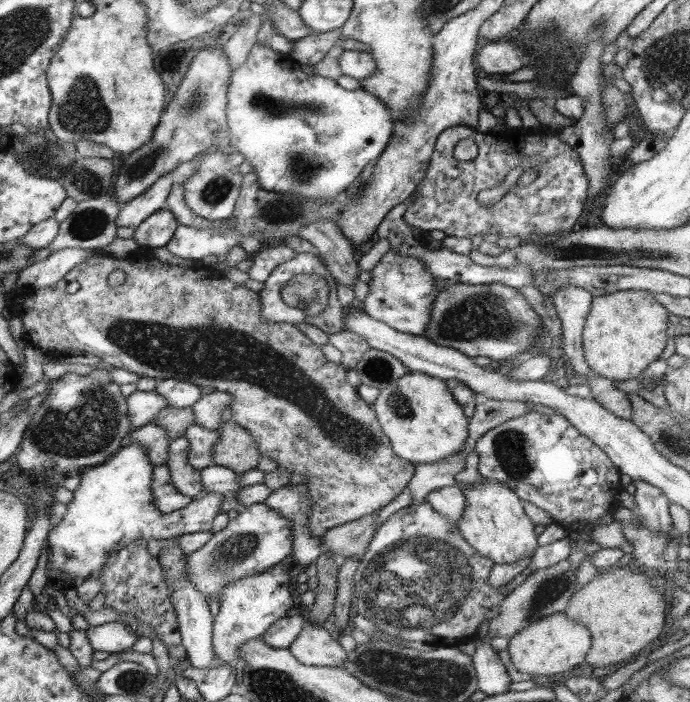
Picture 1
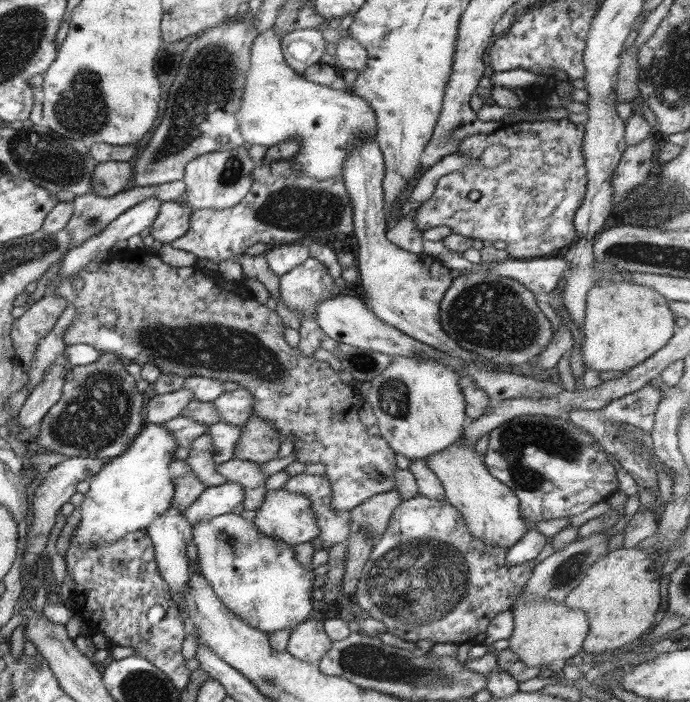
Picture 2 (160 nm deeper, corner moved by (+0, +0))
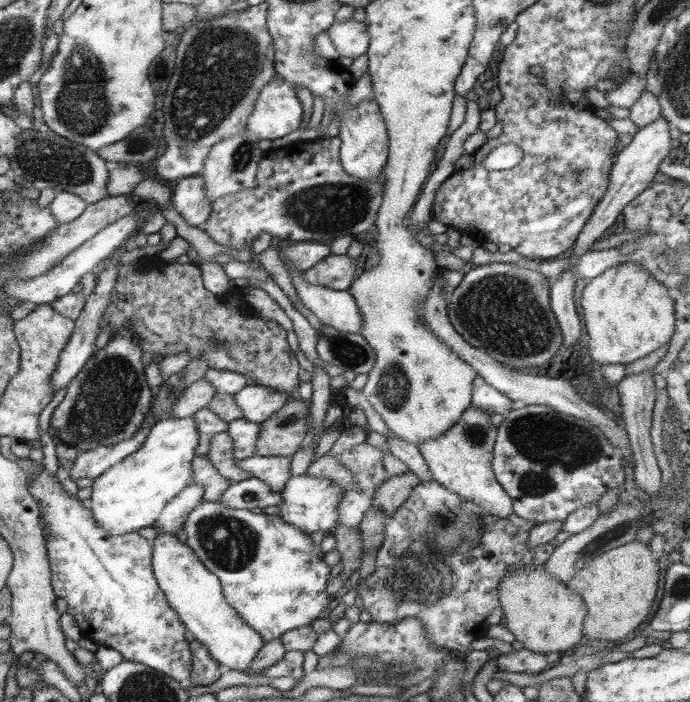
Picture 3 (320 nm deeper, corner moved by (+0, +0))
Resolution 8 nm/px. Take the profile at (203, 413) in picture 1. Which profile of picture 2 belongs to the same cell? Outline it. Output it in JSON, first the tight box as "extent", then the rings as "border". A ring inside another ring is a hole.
{"extent":[214,386,253,426],"border":[[[242,386],[230,392],[225,392],[216,400],[214,406],[222,415],[222,421],[242,426],[253,415],[252,393]]]}

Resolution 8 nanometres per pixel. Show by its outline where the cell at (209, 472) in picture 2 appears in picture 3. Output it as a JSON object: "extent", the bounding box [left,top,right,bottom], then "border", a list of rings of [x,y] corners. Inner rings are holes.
{"extent":[205,432,251,483],"border":[[[227,432],[218,433],[212,436],[210,453],[205,457],[212,461],[224,478],[237,483],[250,478],[251,474],[237,465],[239,461],[234,458],[232,448],[235,448],[233,438]]]}

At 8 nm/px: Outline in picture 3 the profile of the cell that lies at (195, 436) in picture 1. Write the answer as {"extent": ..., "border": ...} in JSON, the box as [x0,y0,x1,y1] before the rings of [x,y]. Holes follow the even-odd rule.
{"extent":[227,417,260,461],"border":[[[246,417],[228,423],[227,433],[233,438],[234,458],[240,461],[256,455],[260,423],[250,422]]]}

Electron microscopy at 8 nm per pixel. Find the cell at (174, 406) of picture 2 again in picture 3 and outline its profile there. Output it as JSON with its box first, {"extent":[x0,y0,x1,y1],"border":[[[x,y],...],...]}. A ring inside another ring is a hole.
{"extent":[165,377,216,417],"border":[[[202,377],[187,386],[184,394],[176,401],[176,404],[165,417],[192,417],[199,410],[207,408],[216,394],[215,386],[210,384],[208,379]]]}

